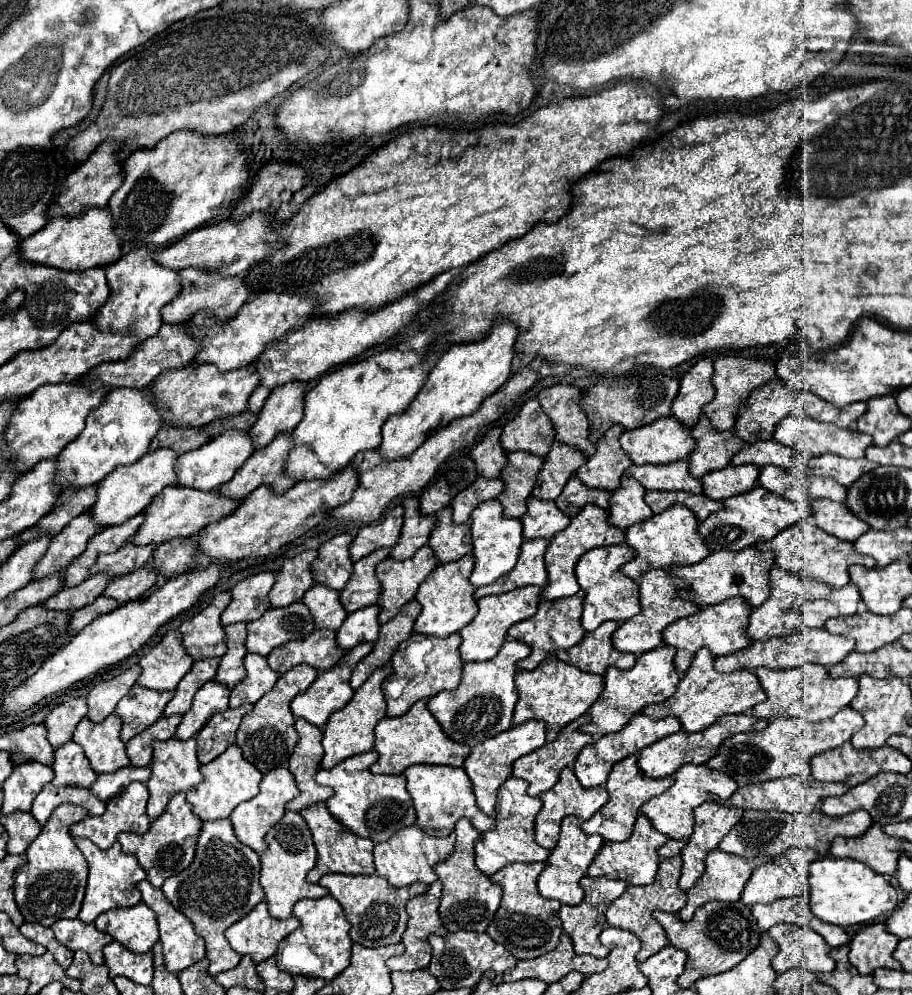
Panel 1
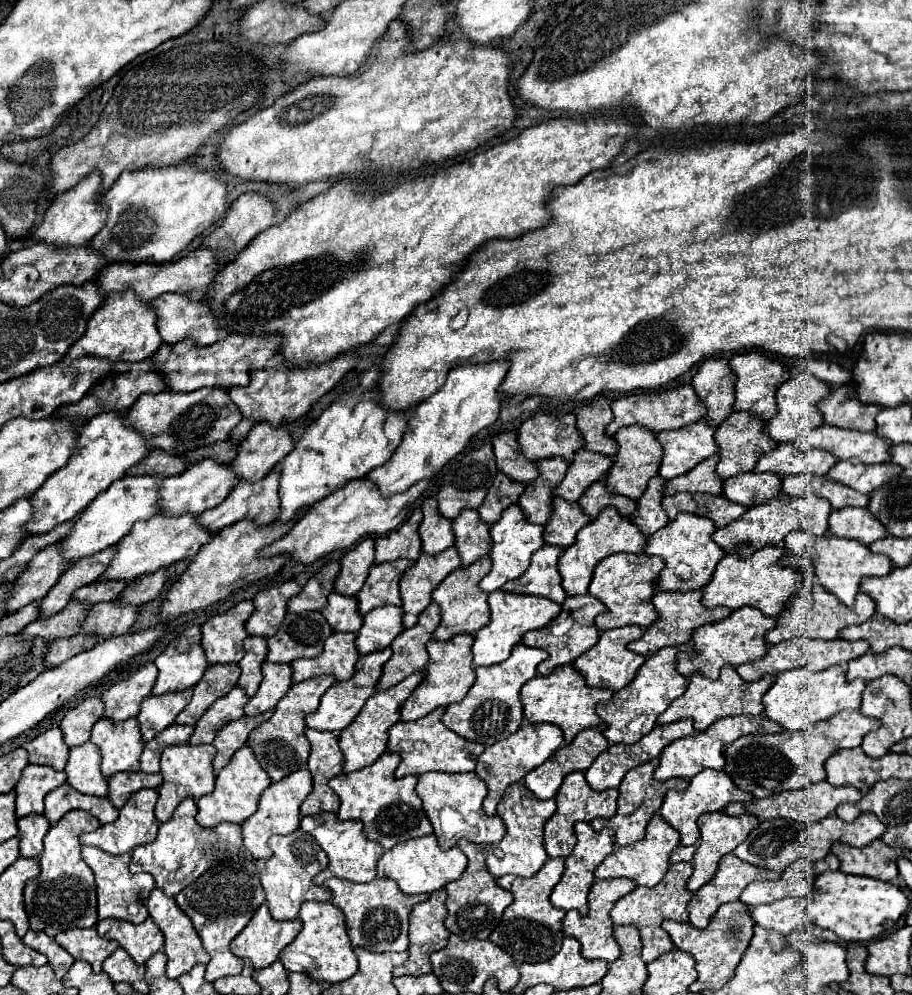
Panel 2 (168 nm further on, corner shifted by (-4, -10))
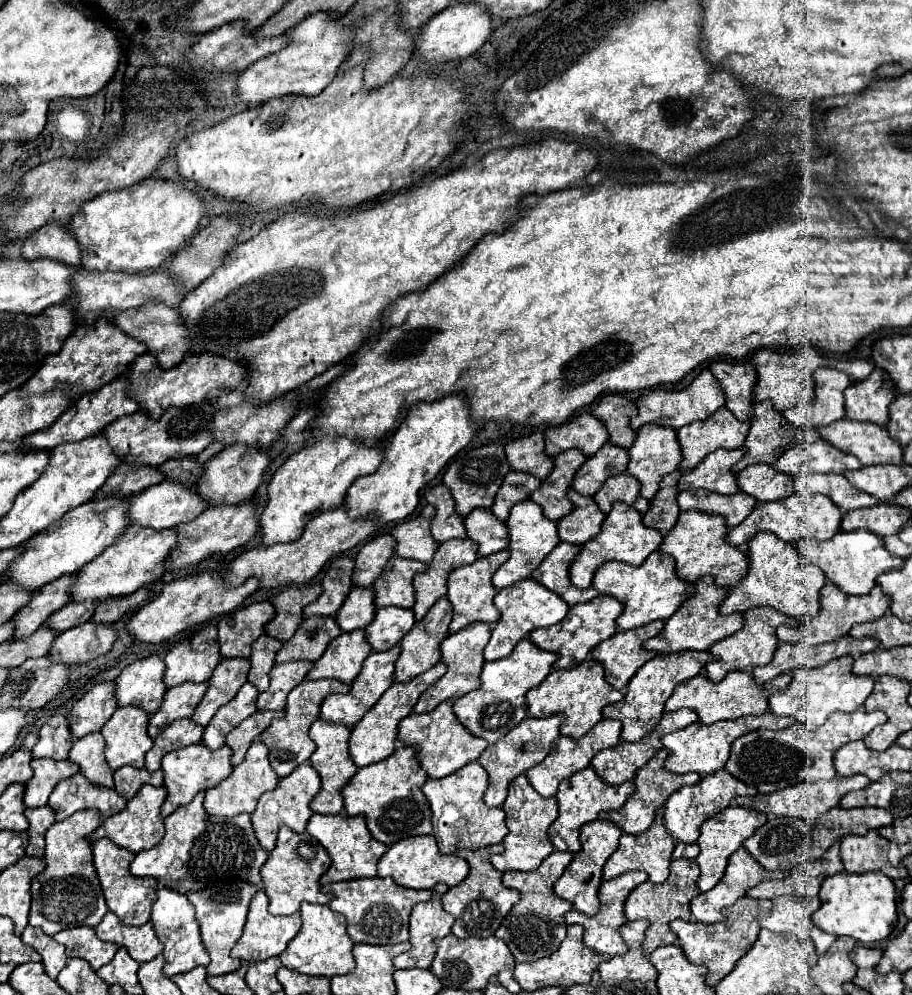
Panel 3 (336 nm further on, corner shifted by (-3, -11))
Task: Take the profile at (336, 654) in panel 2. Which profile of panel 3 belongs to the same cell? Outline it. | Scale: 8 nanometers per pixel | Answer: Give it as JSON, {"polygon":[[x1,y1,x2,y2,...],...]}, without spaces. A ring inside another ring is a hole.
{"polygon":[[363,629,341,633,313,663,311,673,307,673,307,679,315,681,327,677,327,679,337,679,341,683,353,683,369,653,371,645,365,641]]}

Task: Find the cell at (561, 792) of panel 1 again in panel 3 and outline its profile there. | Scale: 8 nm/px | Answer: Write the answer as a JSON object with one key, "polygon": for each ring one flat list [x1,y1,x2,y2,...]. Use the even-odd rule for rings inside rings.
{"polygon":[[591,767,577,771,575,775,571,775,569,779,559,783,559,791,555,795,557,803,559,803,559,817,551,823,549,827,549,839,553,843,553,847,557,851,567,851,567,853,579,853,581,851,581,843,579,843,579,829,581,825,595,821,599,811,611,811,611,809,619,809,627,797,633,793,633,783,627,781,623,785,605,785]]}

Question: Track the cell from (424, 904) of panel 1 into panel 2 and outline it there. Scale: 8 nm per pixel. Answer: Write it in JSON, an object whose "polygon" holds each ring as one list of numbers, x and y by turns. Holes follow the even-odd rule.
{"polygon":[[436,890,426,902,420,902,410,912,410,948,408,960,394,968,394,976,422,976,432,972,430,954,442,950,450,932,444,926,446,920,446,890]]}

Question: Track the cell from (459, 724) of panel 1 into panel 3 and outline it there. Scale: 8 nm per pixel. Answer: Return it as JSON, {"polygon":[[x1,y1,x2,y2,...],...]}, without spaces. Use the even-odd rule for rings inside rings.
{"polygon":[[519,641,509,657,483,665,481,671,483,681,479,689,459,697,453,703,453,713,471,735,483,737,489,743,499,741,503,735,509,733,509,729,515,729,527,717,525,693,531,687,539,685,551,673,551,665,555,661,557,661,555,653,535,647,531,641]]}

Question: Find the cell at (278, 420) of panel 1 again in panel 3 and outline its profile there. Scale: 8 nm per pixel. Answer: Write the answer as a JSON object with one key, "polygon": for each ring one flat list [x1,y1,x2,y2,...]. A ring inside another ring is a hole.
{"polygon":[[235,443,225,447,219,455,215,455,213,459,209,459,205,463,205,473,197,483,199,493,211,503,211,505,219,505,219,503,229,503,235,505,239,501,251,499,255,489,261,485,263,473,269,467,269,453,255,449,255,447,247,447,243,443]]}

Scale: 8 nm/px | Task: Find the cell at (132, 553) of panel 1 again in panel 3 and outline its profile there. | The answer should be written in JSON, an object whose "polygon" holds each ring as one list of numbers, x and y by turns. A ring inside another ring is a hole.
{"polygon":[[69,601,65,607,55,611,49,619,47,625,53,629,59,629,63,633,65,629,71,629,75,625,81,625,93,617,93,611,99,601]]}

